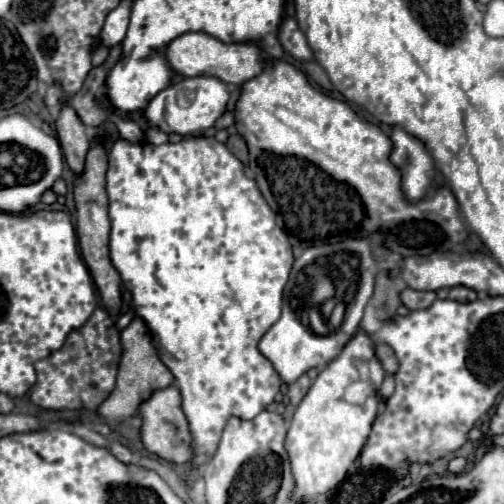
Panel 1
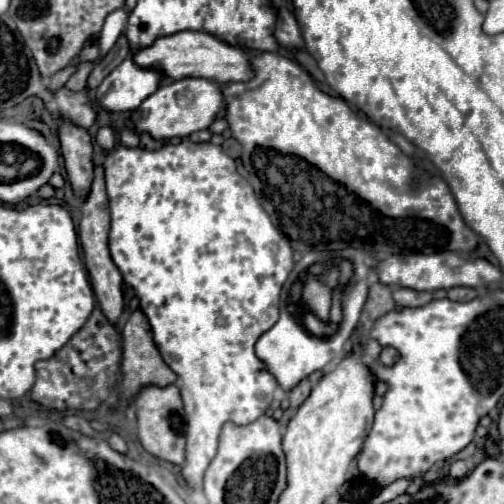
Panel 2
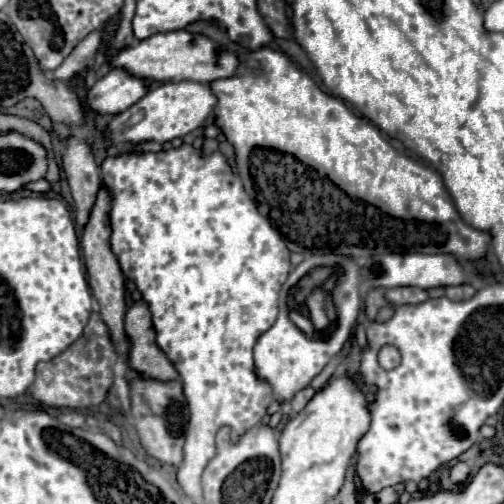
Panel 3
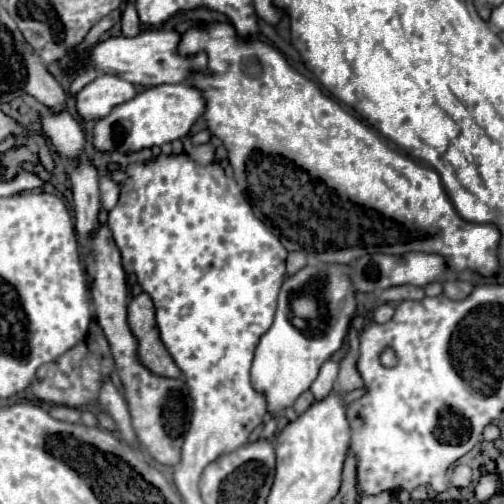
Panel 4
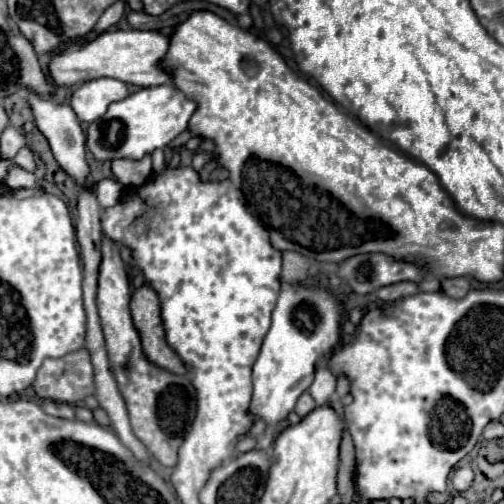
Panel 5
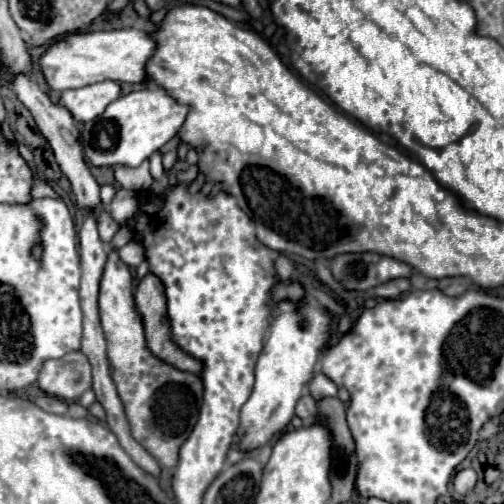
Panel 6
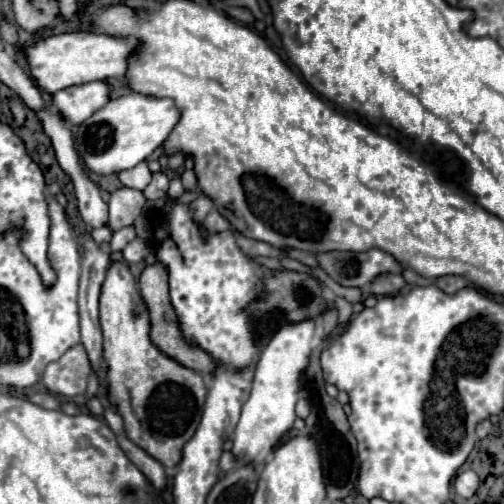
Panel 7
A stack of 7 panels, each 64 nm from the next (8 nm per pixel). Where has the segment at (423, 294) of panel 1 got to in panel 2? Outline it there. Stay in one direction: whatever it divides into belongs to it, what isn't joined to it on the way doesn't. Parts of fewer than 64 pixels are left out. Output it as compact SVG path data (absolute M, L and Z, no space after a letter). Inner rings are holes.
M400 288L394 292L394 300L398 306L404 308L420 308L432 300L432 292L416 292L410 288Z

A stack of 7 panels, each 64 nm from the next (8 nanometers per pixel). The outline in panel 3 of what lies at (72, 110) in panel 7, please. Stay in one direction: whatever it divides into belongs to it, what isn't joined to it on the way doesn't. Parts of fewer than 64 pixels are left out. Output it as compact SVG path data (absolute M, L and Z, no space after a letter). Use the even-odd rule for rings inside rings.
M114 68L92 86L86 104L100 114L120 114L136 104L148 90L148 78L138 78L124 68Z

